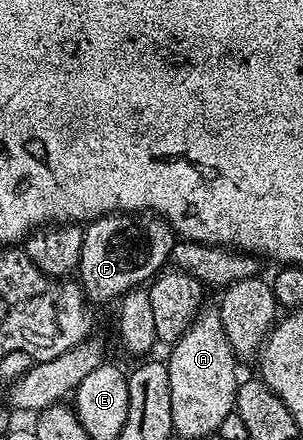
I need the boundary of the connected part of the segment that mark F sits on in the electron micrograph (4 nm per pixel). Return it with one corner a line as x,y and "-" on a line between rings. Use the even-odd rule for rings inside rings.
113,212
90,221
83,228
81,258
77,269
83,295
96,305
106,300
118,301
126,292
146,285
164,271
176,242
177,237
166,220
154,214

